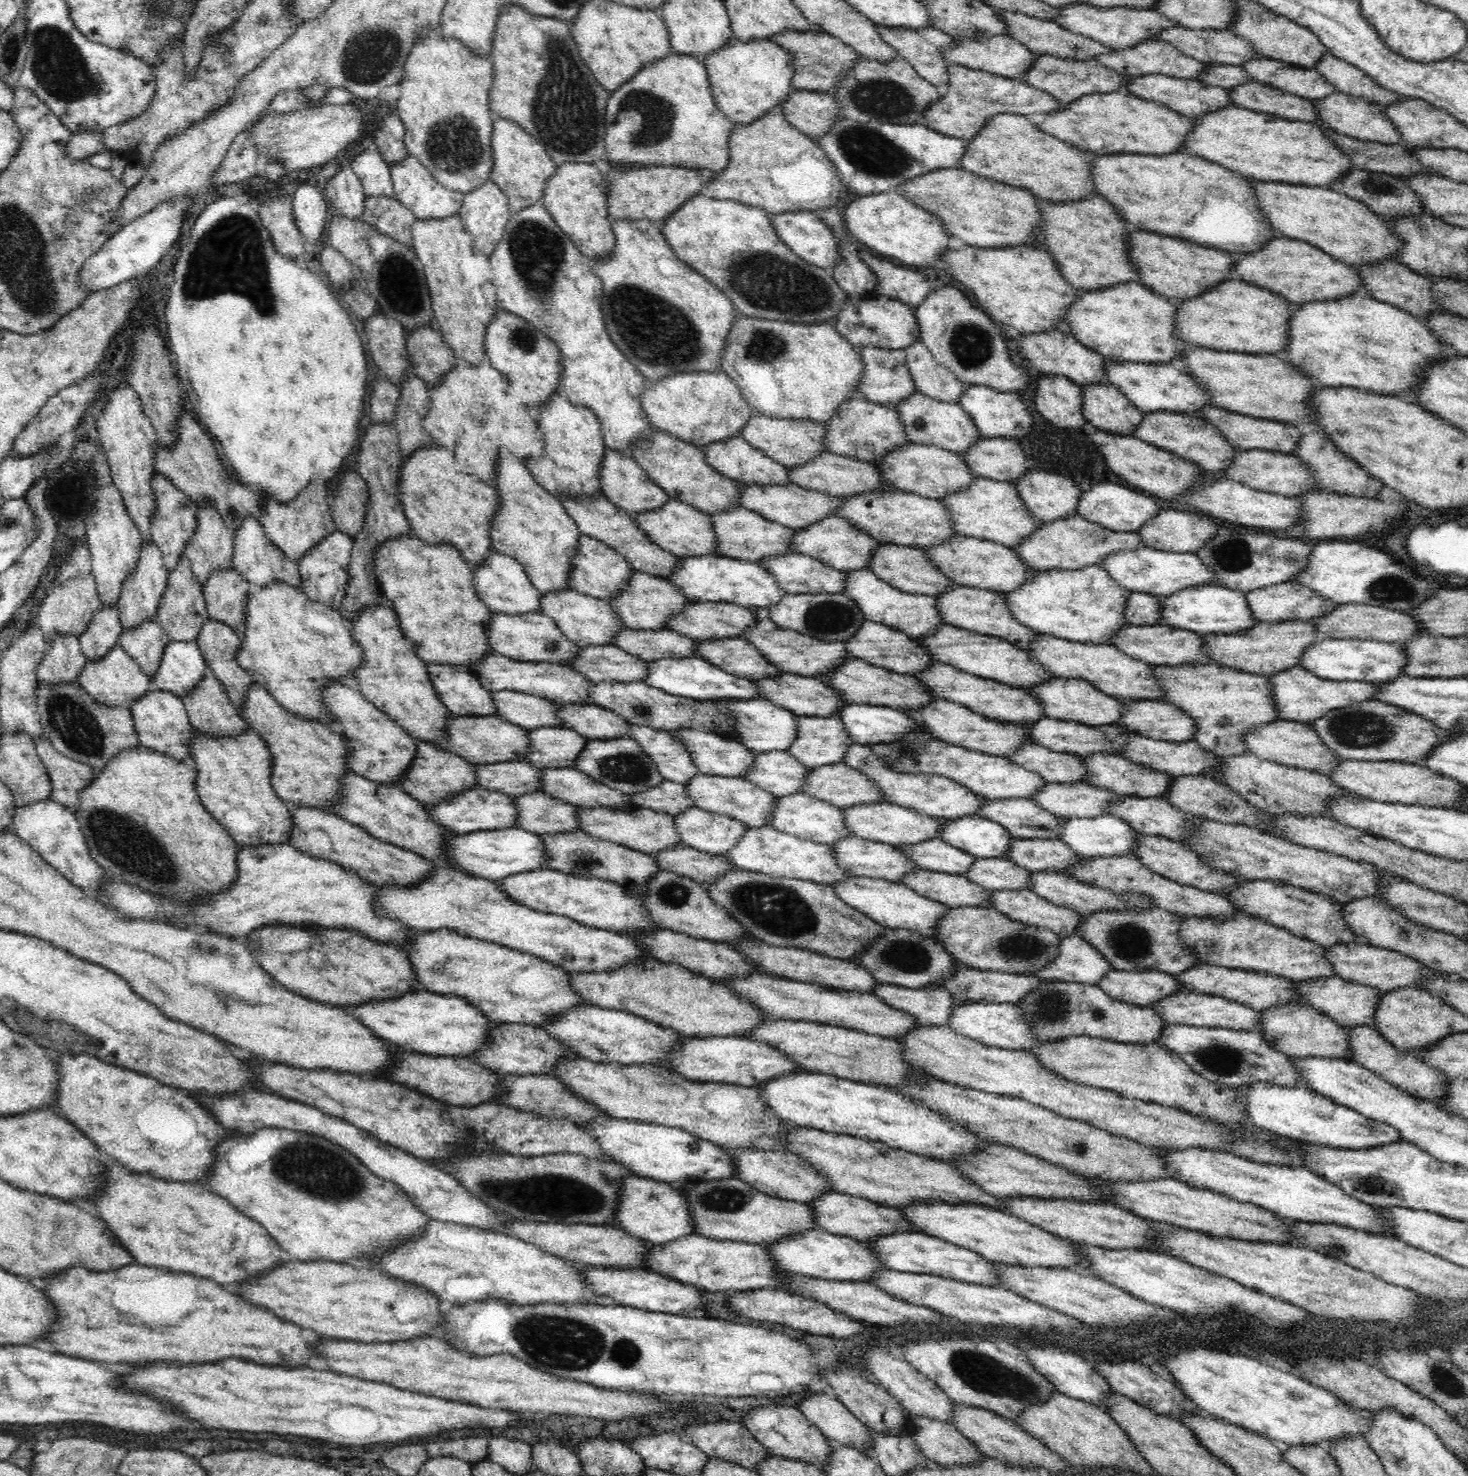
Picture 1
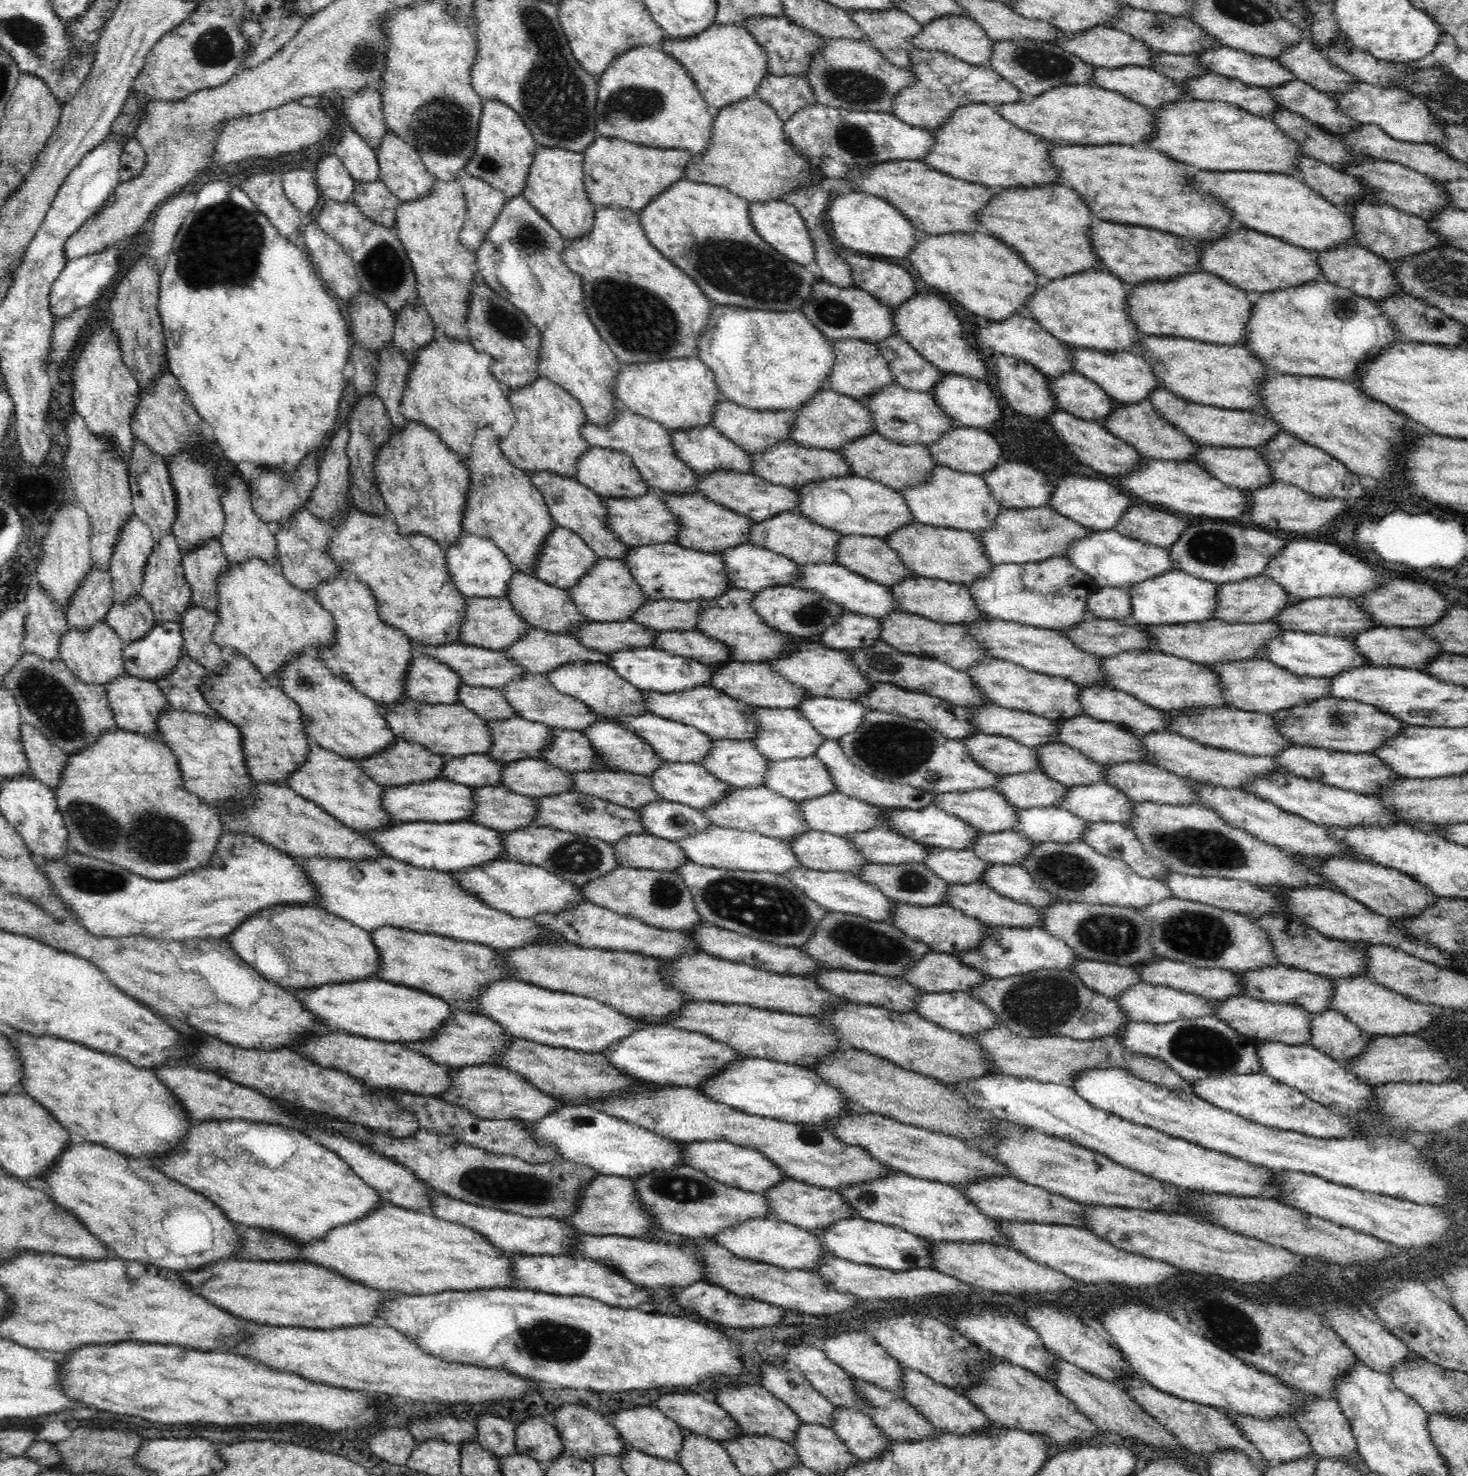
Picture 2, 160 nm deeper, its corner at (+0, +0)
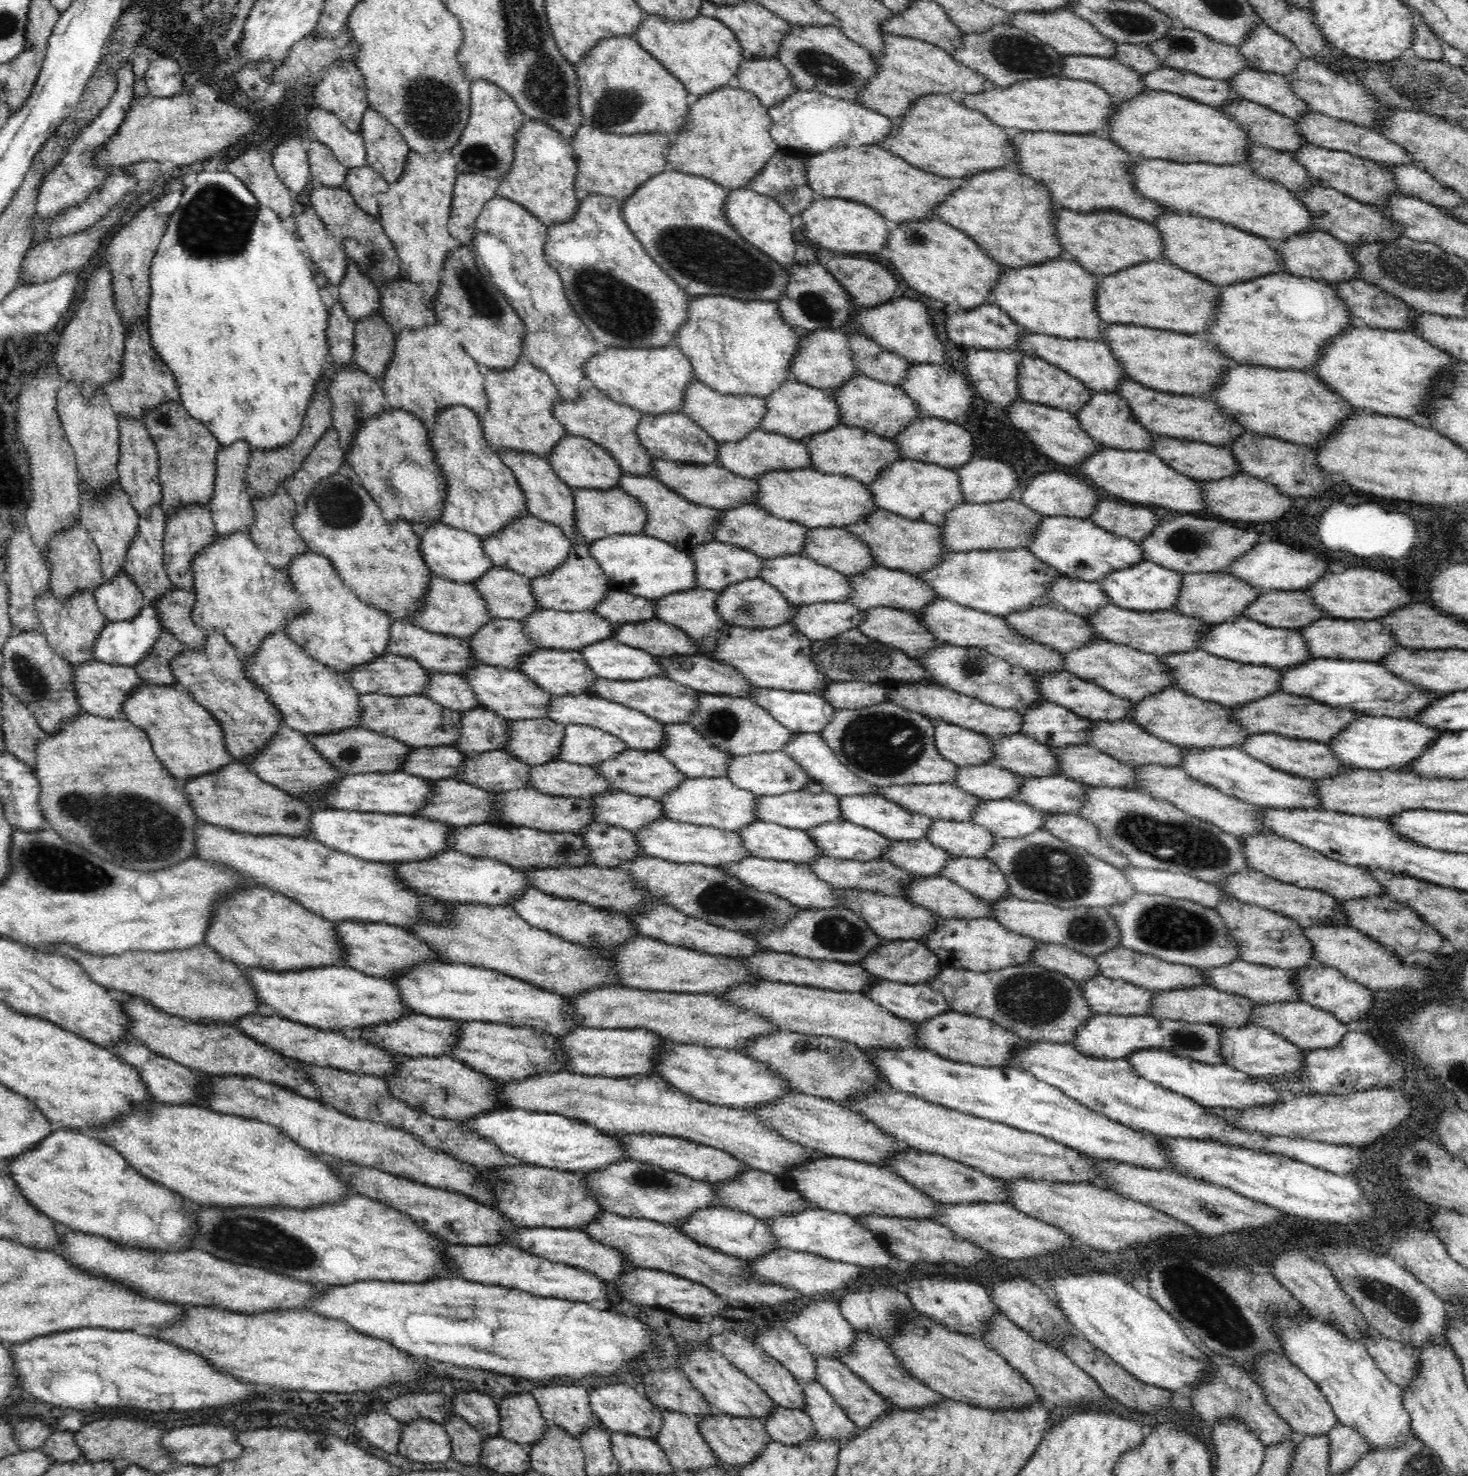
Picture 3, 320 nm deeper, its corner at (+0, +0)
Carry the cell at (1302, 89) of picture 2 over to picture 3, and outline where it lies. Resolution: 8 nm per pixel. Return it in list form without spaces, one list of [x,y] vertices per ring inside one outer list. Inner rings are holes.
[[[1250,68],[1242,69],[1226,81],[1236,94],[1241,94],[1242,98],[1257,102],[1288,118],[1295,119],[1312,111],[1293,93],[1293,90],[1290,90],[1282,74]]]

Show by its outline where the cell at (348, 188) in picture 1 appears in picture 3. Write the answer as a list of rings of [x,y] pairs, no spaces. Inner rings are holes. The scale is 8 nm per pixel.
[[[312,139],[307,154],[310,167],[309,182],[312,186],[344,187],[349,168],[342,166],[326,145]]]

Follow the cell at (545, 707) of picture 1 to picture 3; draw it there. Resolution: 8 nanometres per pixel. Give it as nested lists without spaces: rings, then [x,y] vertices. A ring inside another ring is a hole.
[[[431,671],[427,687],[421,692],[421,695],[440,706],[460,713],[481,705],[470,685],[458,673]]]

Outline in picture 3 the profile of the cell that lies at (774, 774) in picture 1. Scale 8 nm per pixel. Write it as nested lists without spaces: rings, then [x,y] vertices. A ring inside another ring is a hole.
[[[662,723],[665,738],[665,745],[658,751],[665,756],[680,772],[690,778],[700,777],[726,777],[727,762],[732,754],[724,750],[718,750],[711,742],[708,742],[701,734],[698,734],[687,724]]]

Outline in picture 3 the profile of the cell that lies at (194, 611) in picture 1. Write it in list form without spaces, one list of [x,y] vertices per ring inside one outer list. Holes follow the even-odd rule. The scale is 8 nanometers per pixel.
[[[152,506],[148,517],[138,519],[138,530],[133,538],[133,543],[129,544],[125,556],[123,570],[132,577],[132,580],[142,591],[147,604],[153,606],[155,600],[168,589],[174,589],[172,581],[167,577],[164,566],[163,538],[165,533],[166,513],[161,506]]]

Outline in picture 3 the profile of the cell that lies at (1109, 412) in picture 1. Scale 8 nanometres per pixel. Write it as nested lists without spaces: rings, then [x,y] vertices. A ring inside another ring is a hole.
[[[1023,355],[1022,366],[1018,372],[1018,397],[1022,401],[1034,402],[1075,414],[1078,410],[1082,410],[1082,406],[1086,406],[1092,392],[1086,384],[1059,370],[1056,366],[1032,355]]]

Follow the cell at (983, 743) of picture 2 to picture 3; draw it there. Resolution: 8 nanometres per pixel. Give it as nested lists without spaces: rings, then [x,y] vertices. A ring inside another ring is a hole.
[[[935,721],[934,725],[938,752],[958,767],[984,765],[993,757],[988,735],[944,721]]]

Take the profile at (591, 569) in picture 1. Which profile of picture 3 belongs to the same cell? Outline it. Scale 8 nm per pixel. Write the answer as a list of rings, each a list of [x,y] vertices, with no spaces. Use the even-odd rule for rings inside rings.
[[[530,514],[516,517],[495,535],[481,541],[485,555],[490,557],[494,567],[504,567],[530,579],[549,575],[563,565],[573,545],[562,529]]]

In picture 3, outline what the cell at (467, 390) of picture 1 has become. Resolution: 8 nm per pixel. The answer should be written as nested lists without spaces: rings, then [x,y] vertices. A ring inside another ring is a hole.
[[[441,323],[401,330],[395,336],[391,360],[381,382],[388,409],[411,413],[430,430],[436,430],[438,412],[450,406],[466,406],[480,418],[488,412],[484,369]]]

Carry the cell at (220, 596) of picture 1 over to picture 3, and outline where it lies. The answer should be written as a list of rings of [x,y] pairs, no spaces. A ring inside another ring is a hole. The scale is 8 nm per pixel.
[[[194,504],[180,508],[178,514],[165,516],[166,526],[163,538],[164,566],[167,577],[172,581],[175,588],[185,591],[194,590],[193,570],[191,562],[197,556],[198,551],[213,543],[216,525],[212,518],[212,512],[206,506]]]

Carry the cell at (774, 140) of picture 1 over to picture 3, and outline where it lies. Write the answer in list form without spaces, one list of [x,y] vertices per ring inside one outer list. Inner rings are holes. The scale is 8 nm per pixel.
[[[724,85],[704,96],[692,98],[685,125],[676,132],[672,144],[667,148],[668,168],[710,179],[727,190],[747,188],[747,182],[766,166],[766,162],[770,162],[770,158],[774,158],[778,150],[782,150],[769,133],[771,126],[772,119],[760,99],[738,85]]]

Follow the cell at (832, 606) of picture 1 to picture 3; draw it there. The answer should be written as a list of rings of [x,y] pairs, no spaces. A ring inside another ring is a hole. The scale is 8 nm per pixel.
[[[760,577],[745,578],[733,585],[725,586],[719,591],[715,610],[720,618],[733,627],[772,628],[790,623],[795,615],[796,604],[788,602],[777,588],[764,582]]]

